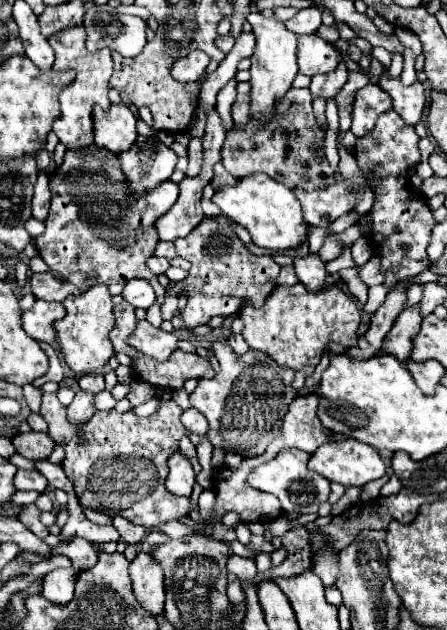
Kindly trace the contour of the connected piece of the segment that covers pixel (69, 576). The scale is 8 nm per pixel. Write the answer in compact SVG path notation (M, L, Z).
M71 567L53 569L43 577L43 595L51 603L65 605L69 603L69 599L73 599L75 581L77 581L77 571L73 571Z

